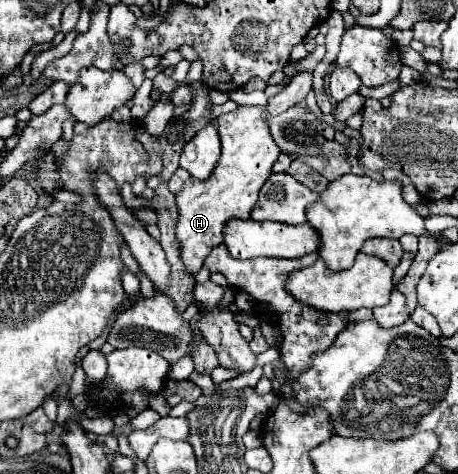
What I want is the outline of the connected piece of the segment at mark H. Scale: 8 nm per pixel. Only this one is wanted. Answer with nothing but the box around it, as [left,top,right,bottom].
[177,106,281,274]

